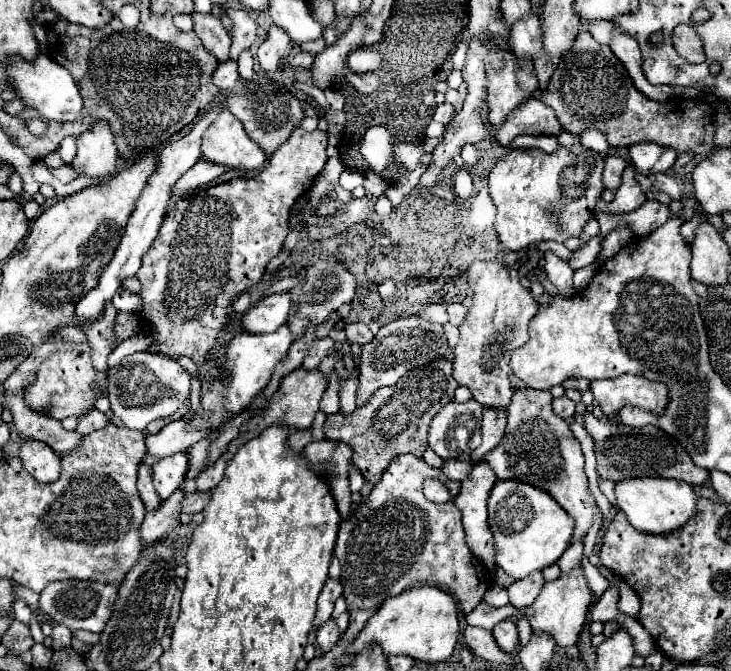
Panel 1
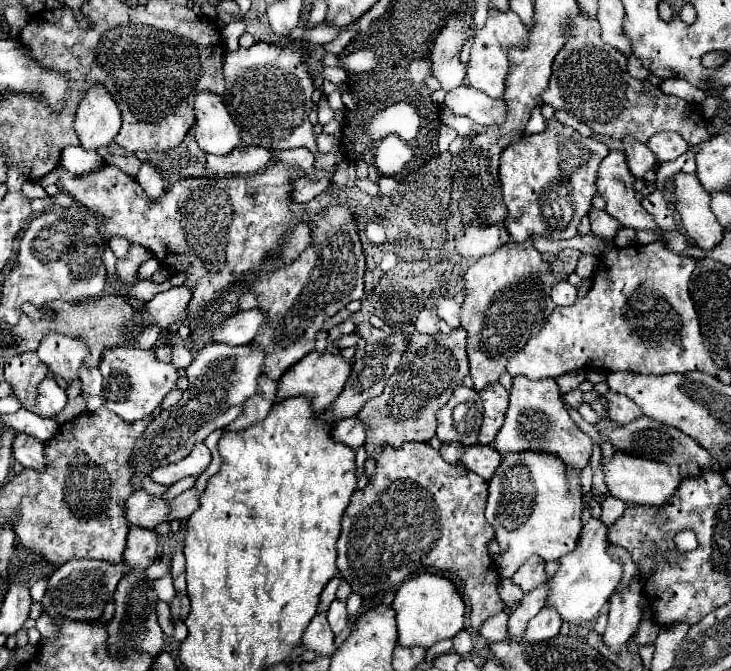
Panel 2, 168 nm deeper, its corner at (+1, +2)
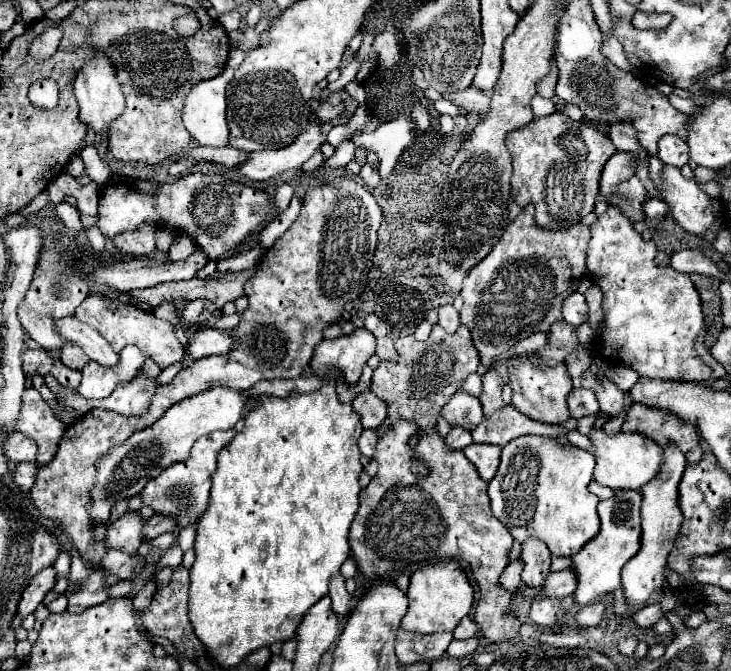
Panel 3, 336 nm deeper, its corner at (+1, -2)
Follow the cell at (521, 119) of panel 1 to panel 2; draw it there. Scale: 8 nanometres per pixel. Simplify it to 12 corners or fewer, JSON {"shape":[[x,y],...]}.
{"shape":[[461,85],[445,95],[453,113],[479,125],[505,121],[505,103]]}

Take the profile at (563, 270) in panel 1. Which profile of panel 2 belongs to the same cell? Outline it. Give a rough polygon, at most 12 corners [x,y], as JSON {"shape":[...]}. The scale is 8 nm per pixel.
{"shape":[[561,281],[553,287],[551,299],[561,307],[577,301],[577,289]]}

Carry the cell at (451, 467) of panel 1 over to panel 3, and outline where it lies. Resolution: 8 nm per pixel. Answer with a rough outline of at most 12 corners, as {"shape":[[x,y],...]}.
{"shape":[[453,427],[445,445],[453,451],[471,445],[471,433]]}

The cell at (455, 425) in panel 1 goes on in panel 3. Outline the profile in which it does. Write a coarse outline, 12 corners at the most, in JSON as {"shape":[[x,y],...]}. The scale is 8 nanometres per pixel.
{"shape":[[461,389],[445,403],[449,427],[473,431],[481,423],[479,399]]}

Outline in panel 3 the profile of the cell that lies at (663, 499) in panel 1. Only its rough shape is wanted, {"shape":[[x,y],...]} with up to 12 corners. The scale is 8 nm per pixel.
{"shape":[[591,429],[595,479],[641,491],[663,463],[639,433]]}

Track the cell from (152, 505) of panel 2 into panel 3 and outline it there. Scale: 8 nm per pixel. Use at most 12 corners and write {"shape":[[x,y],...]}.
{"shape":[[137,511],[107,525],[111,549],[135,553],[145,519]]}

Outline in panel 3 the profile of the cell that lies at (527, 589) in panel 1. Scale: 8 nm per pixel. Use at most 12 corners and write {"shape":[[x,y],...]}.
{"shape":[[539,539],[521,551],[523,583],[541,587],[549,575],[551,553]]}

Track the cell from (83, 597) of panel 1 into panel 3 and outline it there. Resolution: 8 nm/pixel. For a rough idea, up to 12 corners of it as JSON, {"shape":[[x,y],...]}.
{"shape":[[79,555],[65,597],[71,613],[107,601],[107,571],[87,569]]}

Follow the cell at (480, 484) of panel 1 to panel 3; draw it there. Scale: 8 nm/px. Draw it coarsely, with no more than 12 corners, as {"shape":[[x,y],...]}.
{"shape":[[465,447],[465,457],[483,481],[491,481],[500,463],[501,447]]}

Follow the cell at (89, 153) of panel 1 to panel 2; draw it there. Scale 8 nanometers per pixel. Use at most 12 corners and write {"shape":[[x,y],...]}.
{"shape":[[105,85],[87,89],[75,115],[81,147],[111,145],[121,111]]}

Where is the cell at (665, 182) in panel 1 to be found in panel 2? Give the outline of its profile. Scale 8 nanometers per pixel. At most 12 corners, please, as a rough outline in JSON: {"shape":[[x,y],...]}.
{"shape":[[623,137],[627,165],[635,179],[645,179],[655,155],[645,143]]}

